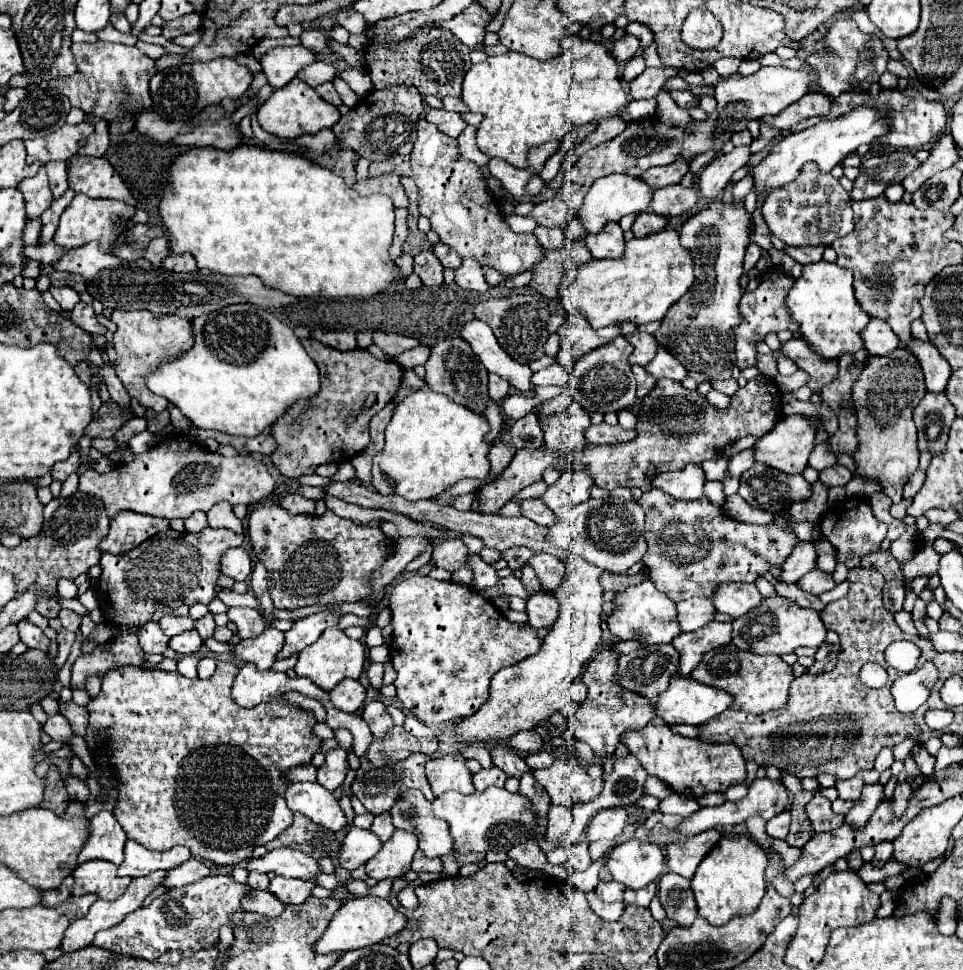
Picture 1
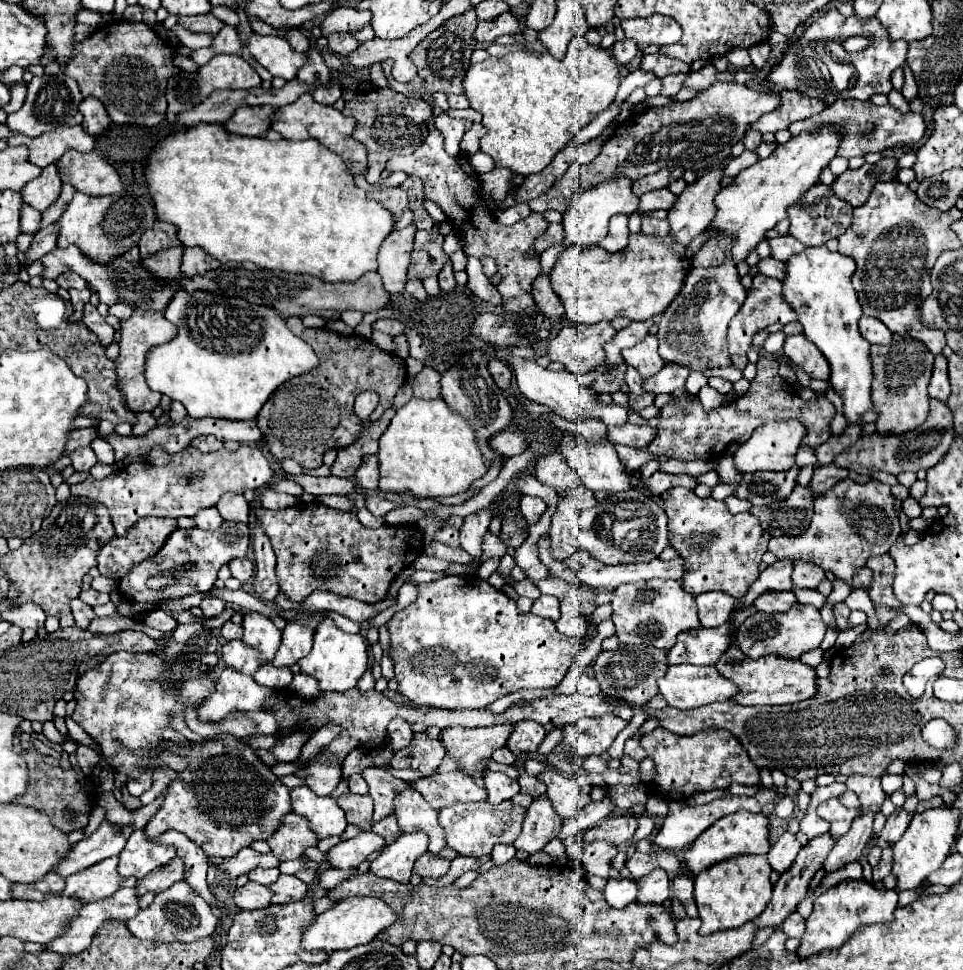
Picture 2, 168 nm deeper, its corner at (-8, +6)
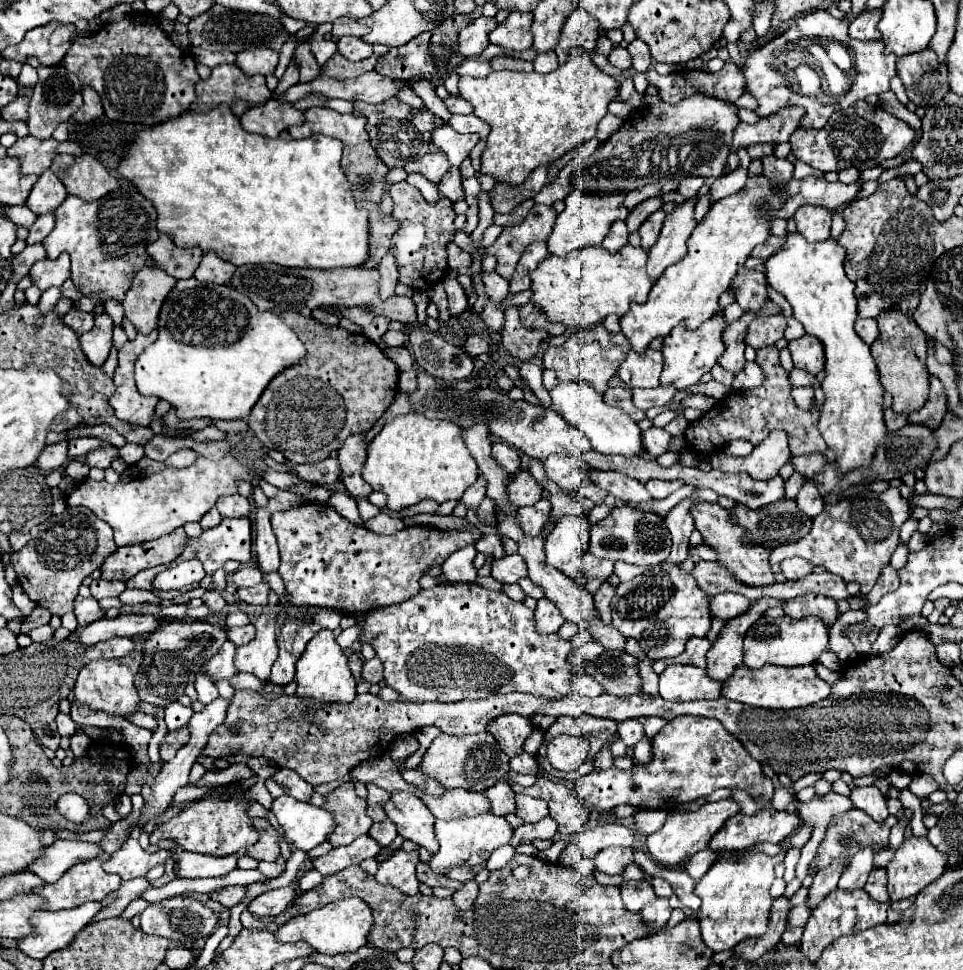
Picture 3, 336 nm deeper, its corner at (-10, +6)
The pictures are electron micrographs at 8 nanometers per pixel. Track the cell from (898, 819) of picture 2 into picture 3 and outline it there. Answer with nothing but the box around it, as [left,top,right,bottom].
[839,847,873,889]

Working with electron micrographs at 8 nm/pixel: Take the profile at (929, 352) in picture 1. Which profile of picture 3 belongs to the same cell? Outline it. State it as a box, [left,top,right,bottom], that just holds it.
[909,375,947,429]

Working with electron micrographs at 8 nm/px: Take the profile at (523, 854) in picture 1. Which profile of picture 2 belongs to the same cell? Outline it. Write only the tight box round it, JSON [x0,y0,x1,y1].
[515,795,563,855]

